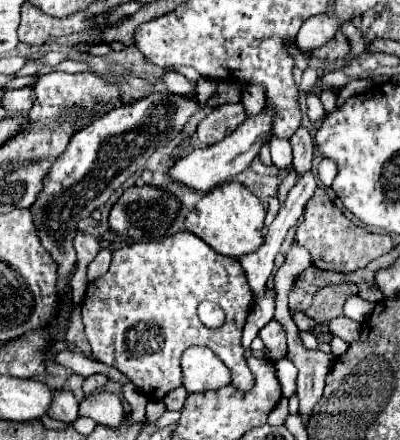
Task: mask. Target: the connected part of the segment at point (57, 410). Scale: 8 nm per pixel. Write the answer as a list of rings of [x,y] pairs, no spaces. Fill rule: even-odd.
[[[54,390],[54,402],[50,406],[48,416],[66,424],[72,424],[78,418],[78,402],[74,400],[74,396],[66,390]]]

